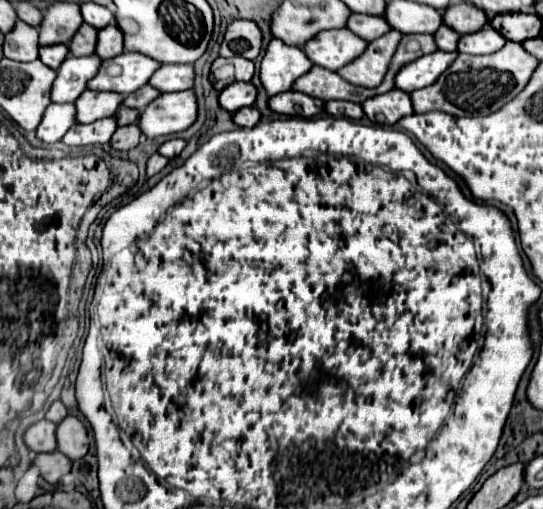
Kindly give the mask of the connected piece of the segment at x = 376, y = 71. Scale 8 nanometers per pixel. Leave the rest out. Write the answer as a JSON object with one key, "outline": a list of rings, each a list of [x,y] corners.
{"outline":[[[392,29],[392,31],[384,33],[384,37],[378,37],[376,41],[370,41],[368,49],[356,61],[338,69],[340,77],[344,77],[352,85],[378,87],[384,73],[386,73],[388,61],[392,59],[400,39],[402,39],[402,33]]]}

